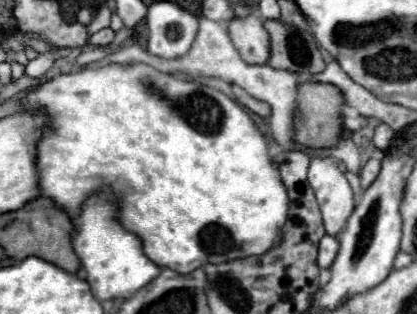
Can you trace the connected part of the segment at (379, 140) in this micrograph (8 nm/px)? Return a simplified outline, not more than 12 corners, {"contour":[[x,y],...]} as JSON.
{"contour":[[381,123],[373,137],[375,147],[387,151],[391,145],[393,131]]}

